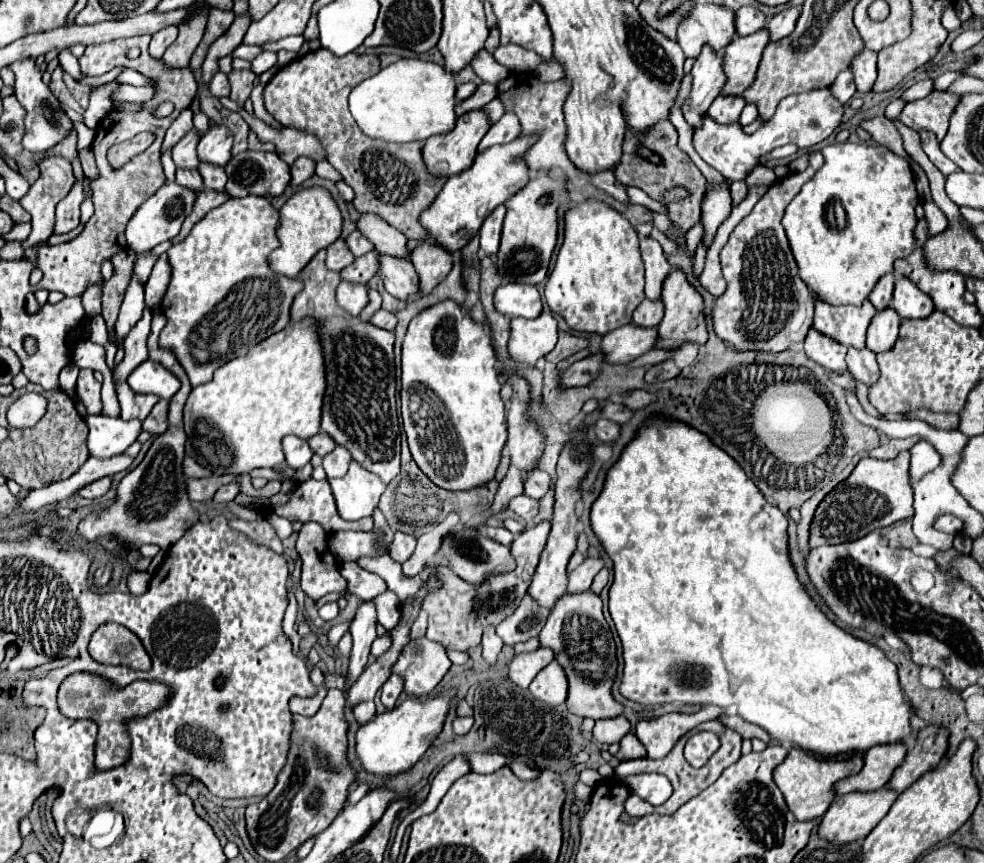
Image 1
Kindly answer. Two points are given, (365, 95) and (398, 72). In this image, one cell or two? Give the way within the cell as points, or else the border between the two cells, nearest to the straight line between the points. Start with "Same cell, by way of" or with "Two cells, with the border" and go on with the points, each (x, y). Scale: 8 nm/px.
Same cell, by way of (381, 82)

